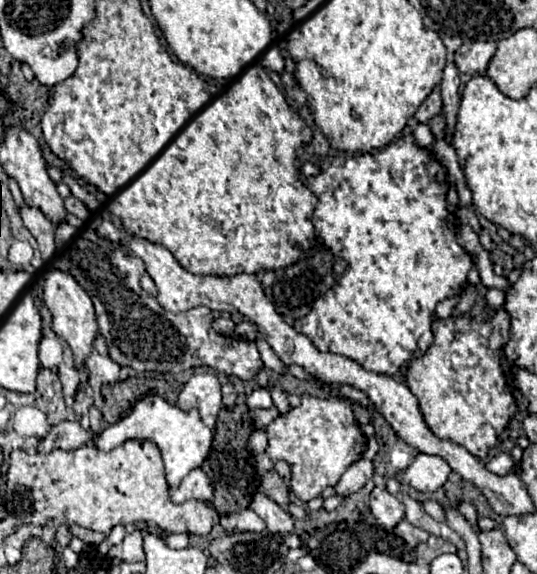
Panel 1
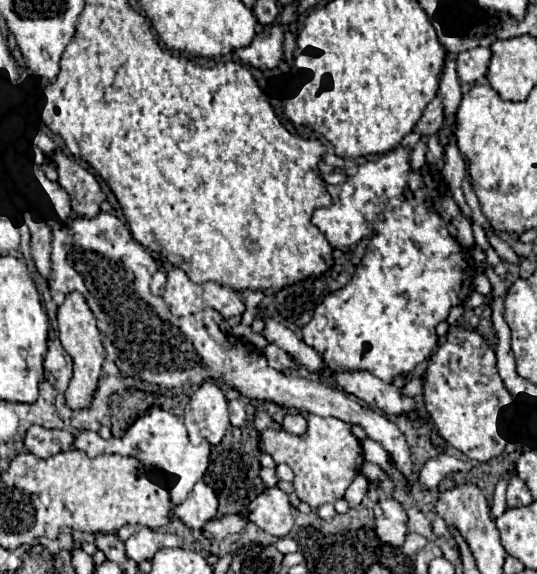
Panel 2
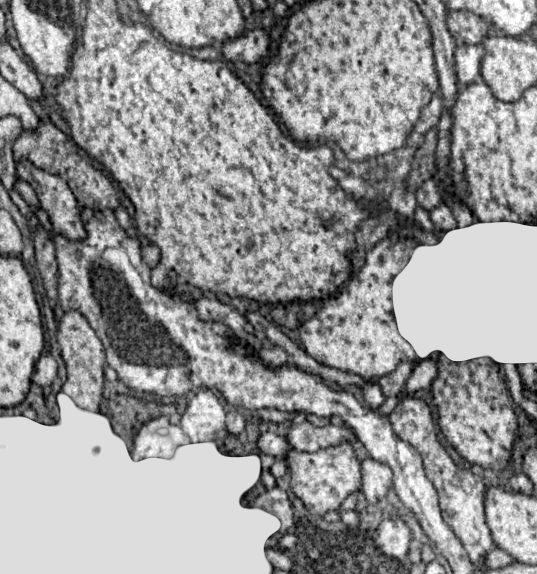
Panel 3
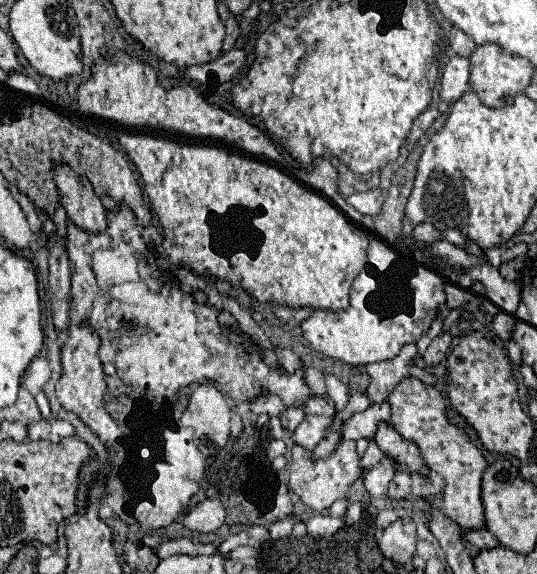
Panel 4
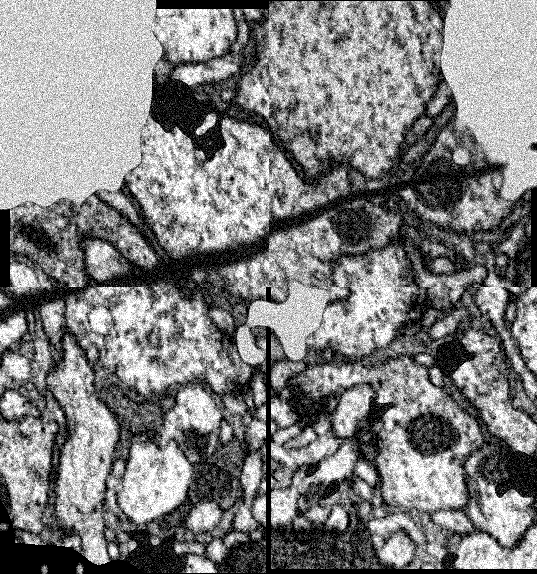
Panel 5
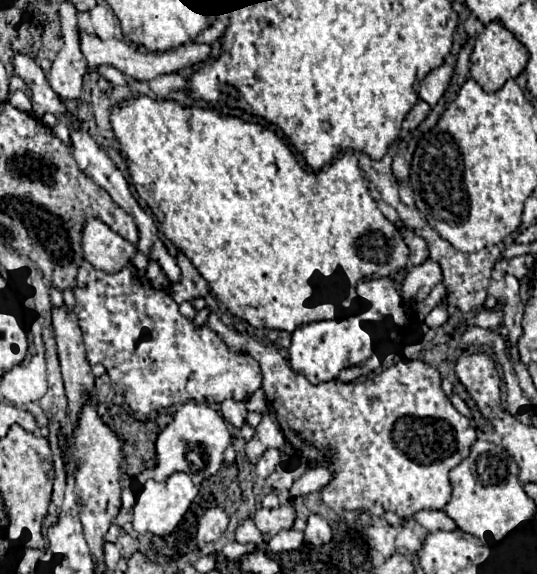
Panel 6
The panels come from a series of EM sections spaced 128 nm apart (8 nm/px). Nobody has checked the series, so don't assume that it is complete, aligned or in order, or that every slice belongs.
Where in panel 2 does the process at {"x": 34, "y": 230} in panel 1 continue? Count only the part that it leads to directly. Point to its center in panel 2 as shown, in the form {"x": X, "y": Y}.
{"x": 42, "y": 234}

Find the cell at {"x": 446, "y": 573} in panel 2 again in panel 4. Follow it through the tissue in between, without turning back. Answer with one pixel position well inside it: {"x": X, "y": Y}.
{"x": 435, "y": 573}

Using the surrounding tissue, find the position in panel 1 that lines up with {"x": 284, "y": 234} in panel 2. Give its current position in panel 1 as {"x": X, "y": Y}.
{"x": 280, "y": 230}

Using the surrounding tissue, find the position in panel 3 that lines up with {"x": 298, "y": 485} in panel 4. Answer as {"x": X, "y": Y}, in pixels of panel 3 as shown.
{"x": 294, "y": 494}

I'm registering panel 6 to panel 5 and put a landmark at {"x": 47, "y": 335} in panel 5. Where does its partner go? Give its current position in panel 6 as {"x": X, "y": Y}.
{"x": 55, "y": 357}

